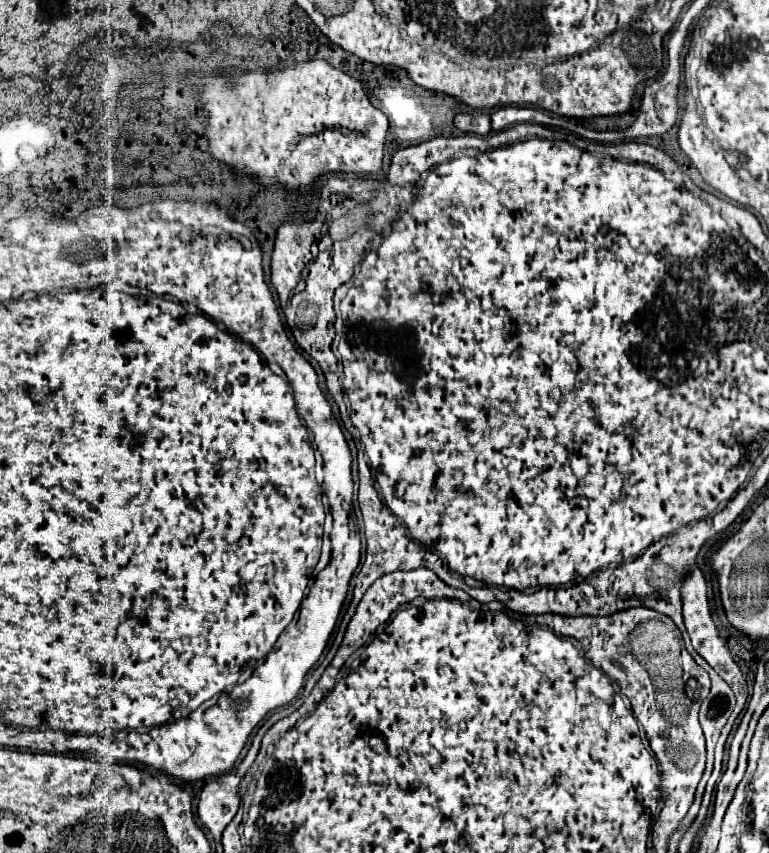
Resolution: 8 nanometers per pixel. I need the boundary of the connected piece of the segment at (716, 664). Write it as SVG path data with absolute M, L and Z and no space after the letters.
M692 567L692 571L688 571L688 579L684 579L684 587L682 587L682 603L684 603L684 623L688 629L688 635L692 639L694 649L708 661L708 665L712 665L712 669L732 687L734 695L736 695L736 707L732 713L732 719L738 717L738 713L744 709L746 697L748 697L748 689L746 689L746 679L740 671L740 667L734 663L732 653L728 649L726 639L720 637L712 613L710 613L710 605L708 605L708 597L706 597L706 579L702 575L702 571L698 567Z

